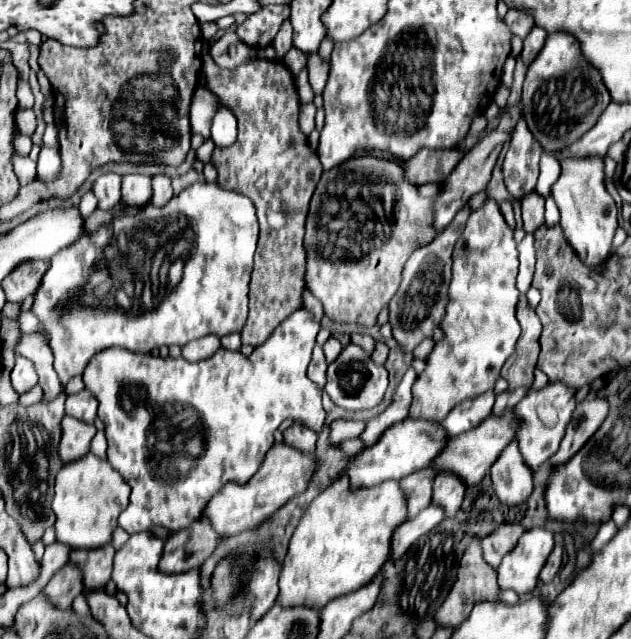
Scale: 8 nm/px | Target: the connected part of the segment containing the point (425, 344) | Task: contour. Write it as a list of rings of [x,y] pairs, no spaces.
[[[428,338],[428,340],[422,340],[416,348],[414,348],[414,358],[420,358],[420,360],[426,360],[428,358],[428,354],[432,352],[432,348],[434,348],[434,340],[432,338]]]

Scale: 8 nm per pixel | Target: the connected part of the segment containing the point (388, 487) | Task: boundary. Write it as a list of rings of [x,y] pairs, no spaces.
[[[344,474],[334,480],[306,510],[296,526],[280,572],[280,606],[322,608],[332,598],[368,584],[390,554],[394,528],[408,518],[406,494],[398,482],[352,486]]]

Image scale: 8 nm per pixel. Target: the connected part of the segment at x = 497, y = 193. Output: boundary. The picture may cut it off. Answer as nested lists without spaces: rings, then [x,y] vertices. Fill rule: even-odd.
[[[500,160],[494,168],[494,174],[492,174],[492,180],[488,182],[488,188],[486,188],[488,196],[496,202],[502,202],[502,200],[508,200],[508,192],[504,192],[504,182],[502,182],[502,166],[500,166]]]

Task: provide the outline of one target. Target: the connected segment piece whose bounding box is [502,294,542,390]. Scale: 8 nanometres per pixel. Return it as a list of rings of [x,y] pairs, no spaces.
[[[522,294],[516,306],[516,318],[522,326],[522,336],[516,344],[516,352],[508,358],[508,362],[502,366],[502,378],[508,380],[510,390],[526,386],[530,388],[534,382],[534,368],[540,352],[540,318],[536,318],[534,308],[528,304],[526,296]]]

